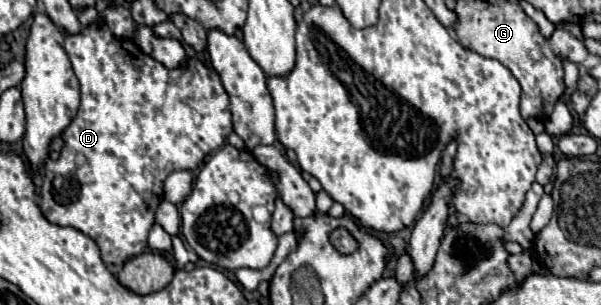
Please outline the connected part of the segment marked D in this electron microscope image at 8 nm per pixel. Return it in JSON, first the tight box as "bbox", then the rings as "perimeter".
{"bbox":[39,19,233,265],"perimeter":[[[103,19],[83,27],[77,35],[63,33],[63,37],[65,51],[81,85],[81,103],[77,117],[61,133],[63,147],[59,159],[45,161],[39,207],[51,223],[75,227],[95,239],[101,249],[101,259],[107,265],[123,265],[147,249],[147,233],[161,201],[157,191],[163,189],[165,177],[175,169],[195,171],[233,131],[229,95],[217,71],[203,61],[187,57],[185,67],[167,69],[143,53],[131,39],[115,37]]]}

